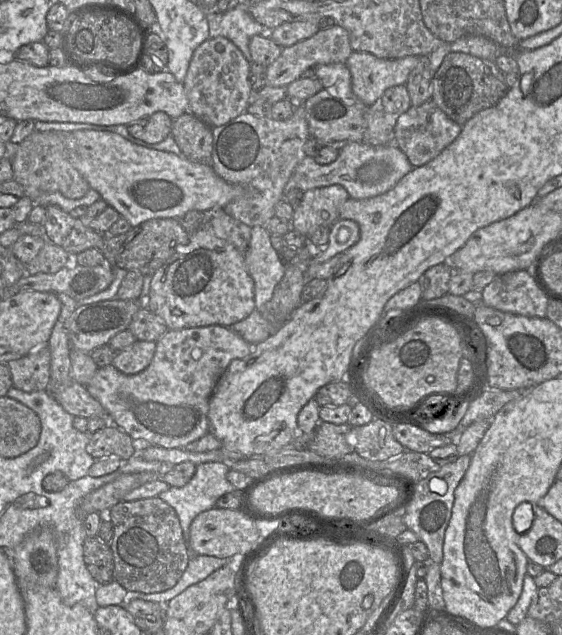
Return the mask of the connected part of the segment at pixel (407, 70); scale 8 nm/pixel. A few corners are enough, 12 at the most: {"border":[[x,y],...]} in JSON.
{"border":[[353,51],[354,95],[372,106],[406,84],[419,56],[382,59]]}

